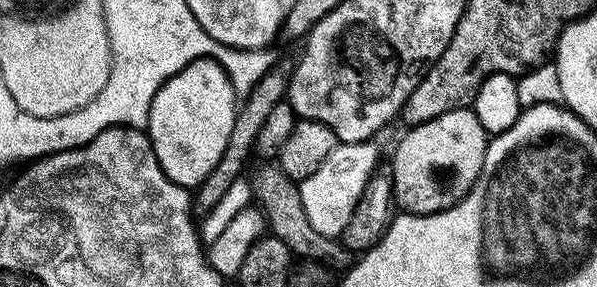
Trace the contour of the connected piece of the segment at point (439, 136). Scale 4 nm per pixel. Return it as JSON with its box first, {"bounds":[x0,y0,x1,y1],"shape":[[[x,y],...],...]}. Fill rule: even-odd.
{"bounds":[394,109,488,214],"shape":[[[473,109],[449,110],[427,122],[409,127],[410,130],[398,142],[394,150],[394,200],[407,214],[438,214],[458,205],[467,192],[476,184],[484,164],[484,152],[488,135]]]}

